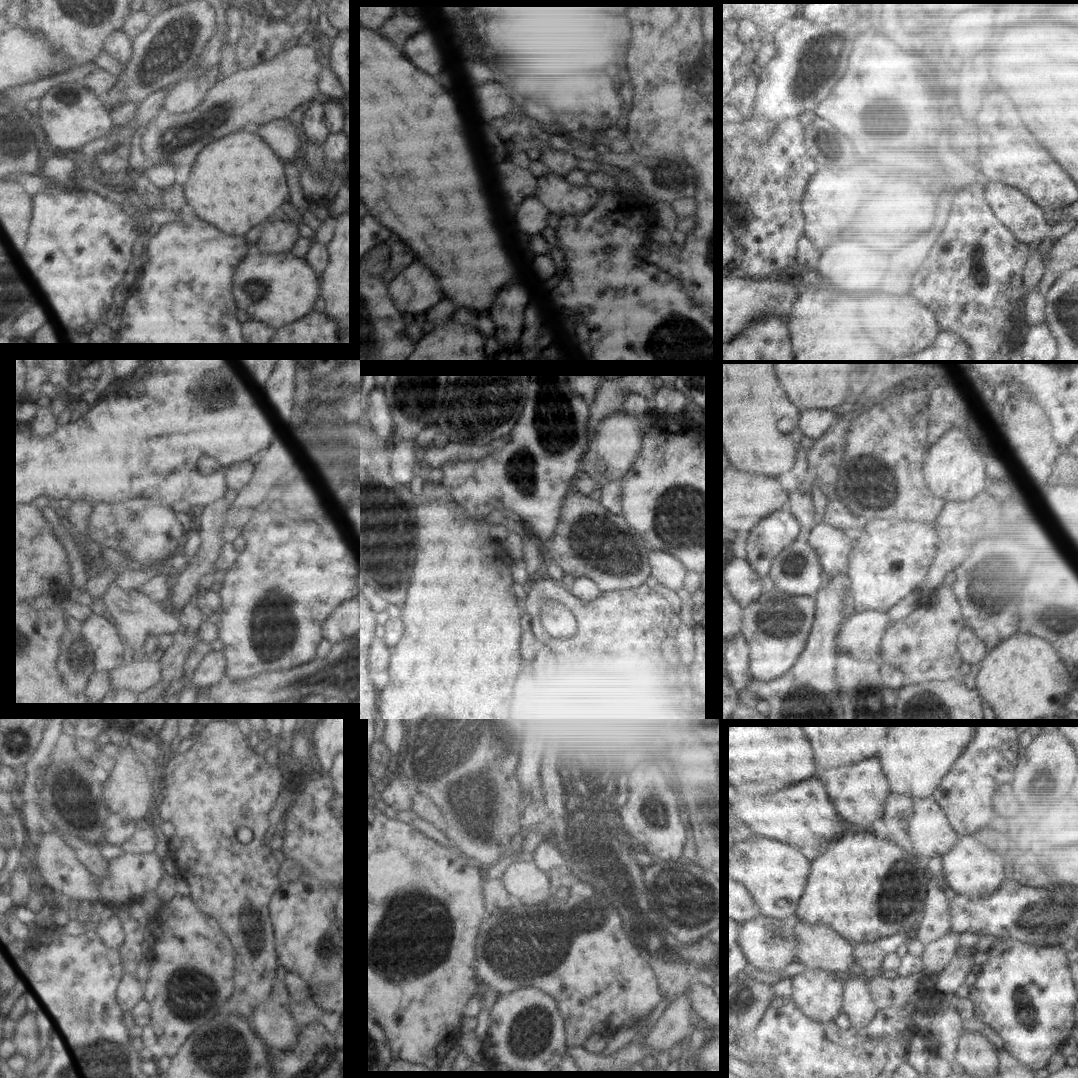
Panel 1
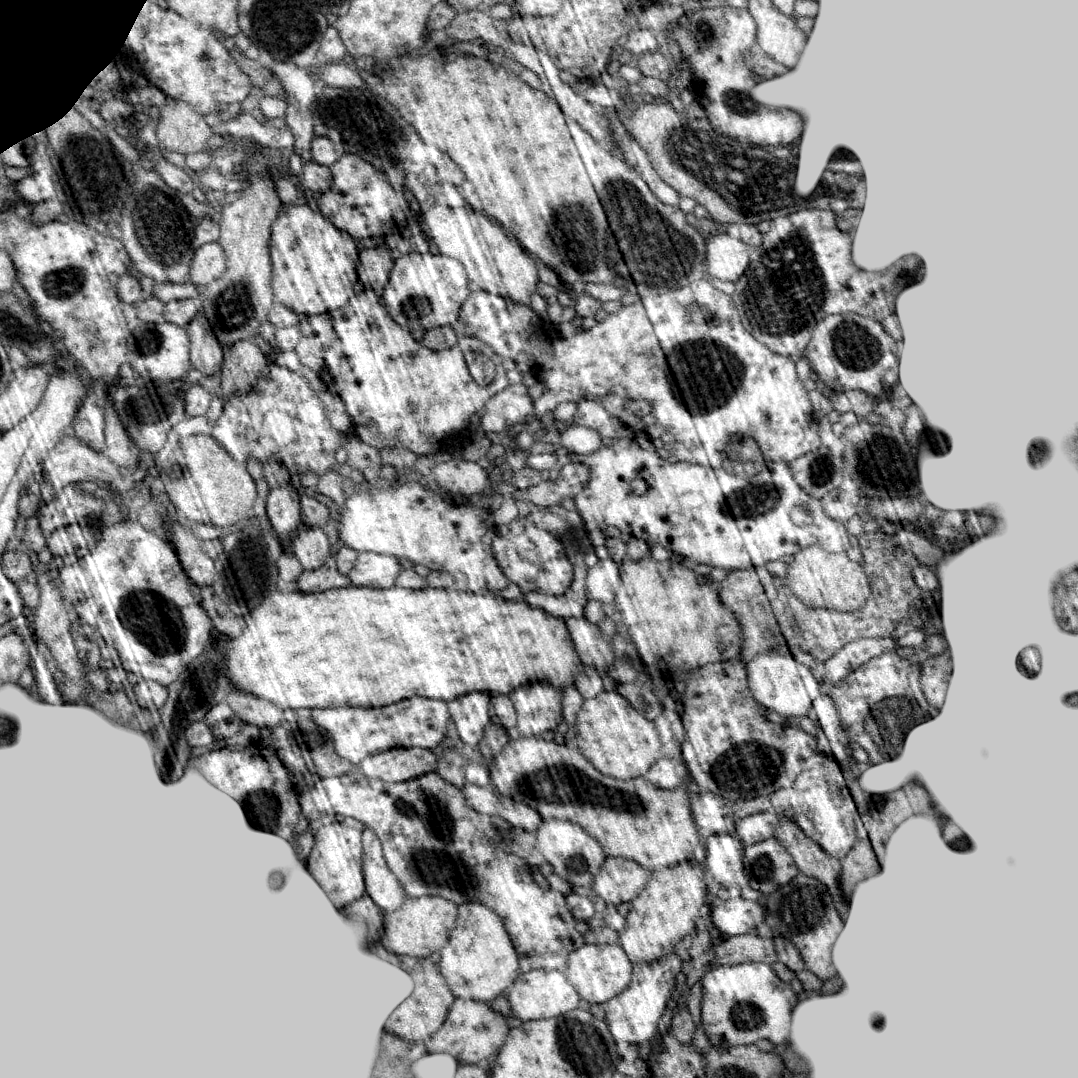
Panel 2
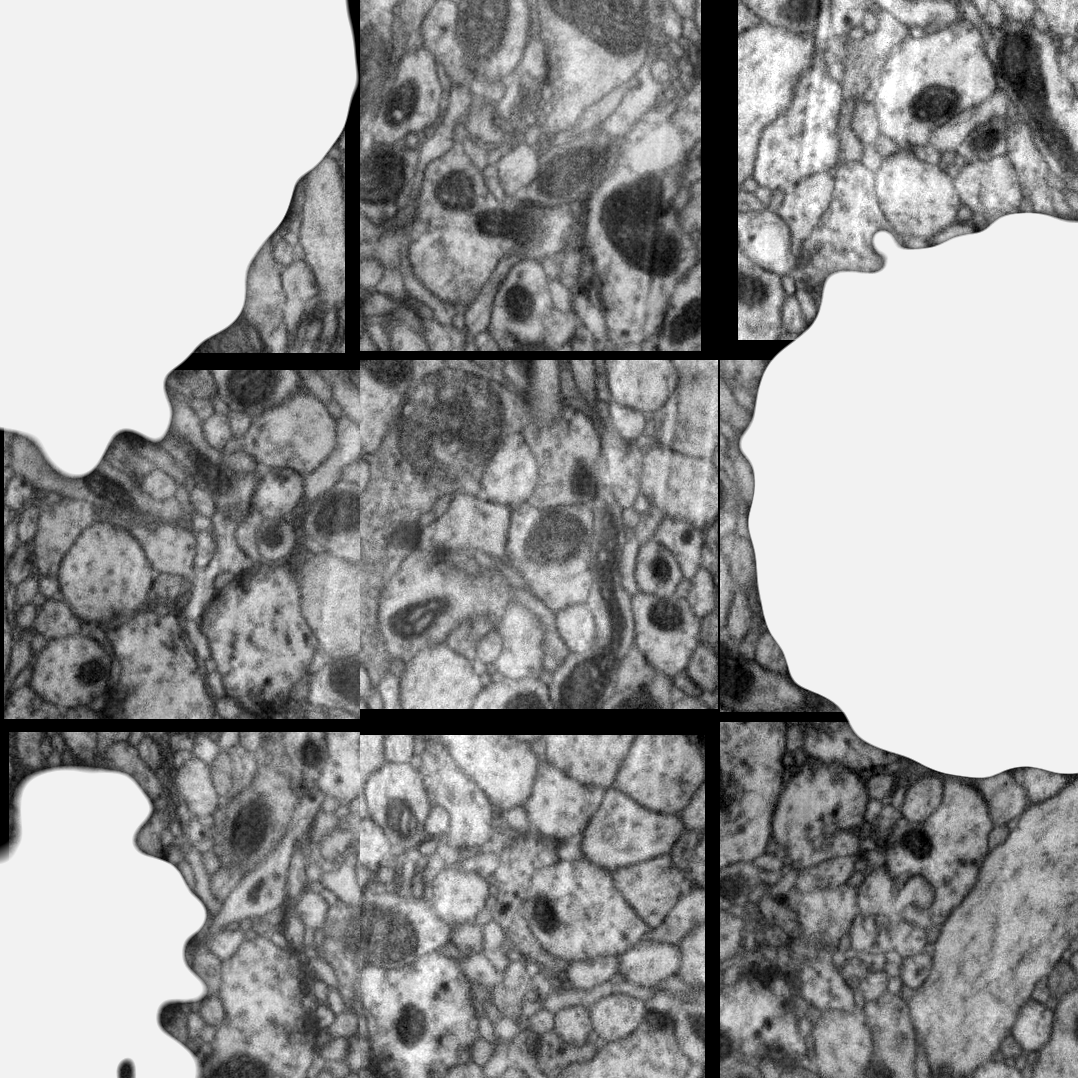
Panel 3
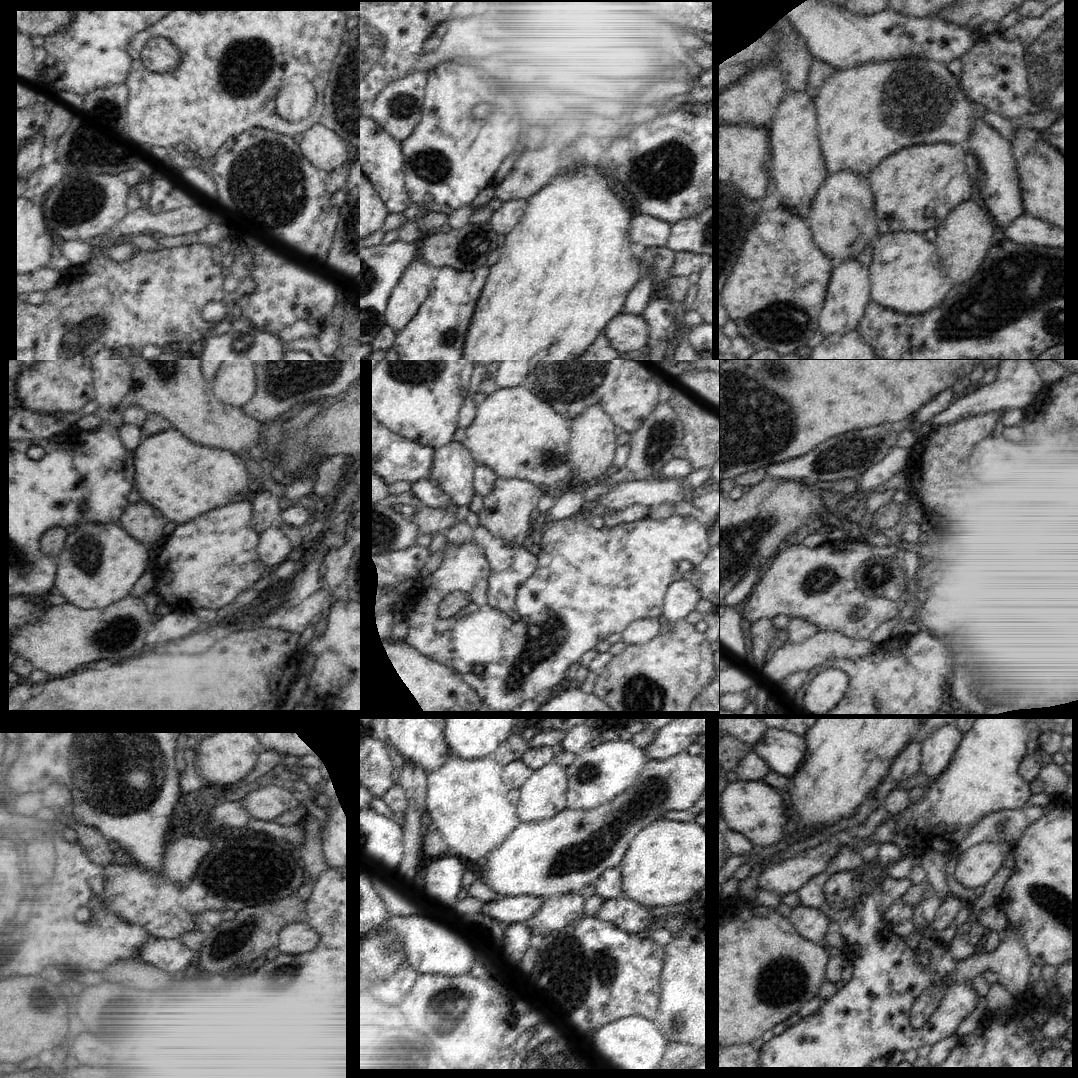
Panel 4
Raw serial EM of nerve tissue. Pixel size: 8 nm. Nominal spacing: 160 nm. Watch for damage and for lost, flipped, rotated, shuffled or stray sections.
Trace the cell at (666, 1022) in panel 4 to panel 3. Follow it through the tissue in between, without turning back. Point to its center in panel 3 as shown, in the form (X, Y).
(841, 1043)

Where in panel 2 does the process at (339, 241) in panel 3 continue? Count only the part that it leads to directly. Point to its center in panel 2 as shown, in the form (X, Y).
(493, 263)

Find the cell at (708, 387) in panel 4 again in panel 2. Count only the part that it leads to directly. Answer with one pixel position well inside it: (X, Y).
(821, 579)

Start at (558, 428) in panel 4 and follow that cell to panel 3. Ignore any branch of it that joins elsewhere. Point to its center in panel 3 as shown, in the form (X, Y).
(436, 693)

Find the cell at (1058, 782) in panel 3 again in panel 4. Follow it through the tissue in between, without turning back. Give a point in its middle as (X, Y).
(938, 749)

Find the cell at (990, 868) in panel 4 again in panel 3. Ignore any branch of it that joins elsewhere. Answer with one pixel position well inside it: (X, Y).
(920, 800)

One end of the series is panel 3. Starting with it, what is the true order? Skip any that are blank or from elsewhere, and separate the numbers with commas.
3, 1, 2, 4

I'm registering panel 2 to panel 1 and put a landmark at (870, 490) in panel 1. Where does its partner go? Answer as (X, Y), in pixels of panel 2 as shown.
(760, 770)

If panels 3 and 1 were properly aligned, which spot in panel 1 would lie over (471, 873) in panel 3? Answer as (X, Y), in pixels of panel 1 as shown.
(968, 861)

